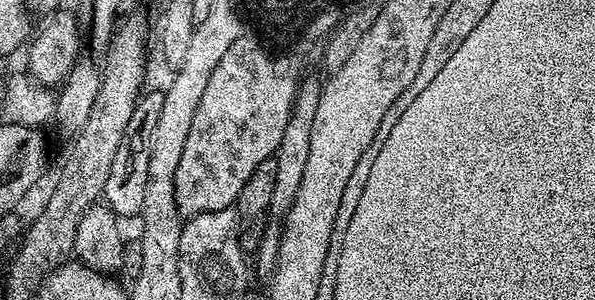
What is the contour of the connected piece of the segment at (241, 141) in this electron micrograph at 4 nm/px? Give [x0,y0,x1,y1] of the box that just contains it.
[175,42,301,218]

